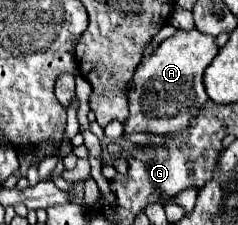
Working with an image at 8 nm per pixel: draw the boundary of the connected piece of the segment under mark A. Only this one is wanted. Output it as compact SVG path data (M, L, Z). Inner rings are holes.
M197 28L193 30L175 30L175 34L159 44L159 48L143 60L133 74L133 88L129 92L129 118L125 120L125 132L153 132L169 134L183 132L191 118L209 102L205 92L203 74L209 62L219 52L211 34L203 34Z

